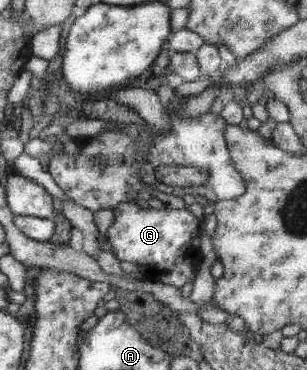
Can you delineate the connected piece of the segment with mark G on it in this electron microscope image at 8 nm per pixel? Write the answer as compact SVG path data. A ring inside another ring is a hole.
M135 201L119 203L113 209L114 222L109 226L106 233L106 240L113 245L113 253L120 260L133 262L150 276L167 274L167 284L183 288L187 282L195 278L195 268L200 266L203 258L197 258L201 236L201 219L195 218L189 209L155 209L153 207L142 208Z

